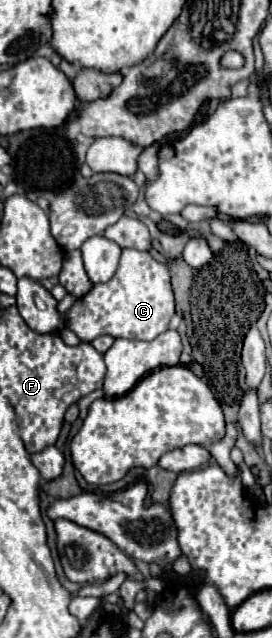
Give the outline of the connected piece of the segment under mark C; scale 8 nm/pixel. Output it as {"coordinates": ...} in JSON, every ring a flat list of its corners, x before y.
{"coordinates":[[122,249,118,273,108,283,94,285,84,297,76,299,68,311,66,325,86,343,100,335,150,341,168,329,172,315,174,293,168,267,158,263,150,253]]}

